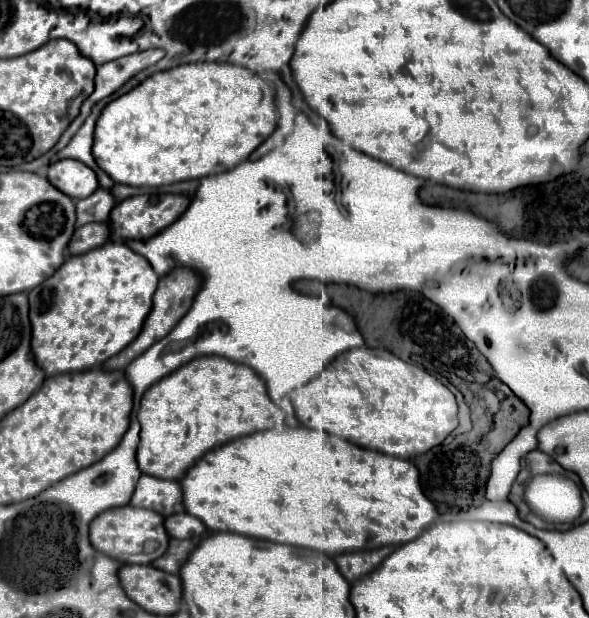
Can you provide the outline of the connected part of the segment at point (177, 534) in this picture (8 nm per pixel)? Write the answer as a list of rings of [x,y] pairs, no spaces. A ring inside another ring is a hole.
[[[188,512],[168,516],[164,524],[166,524],[166,530],[172,538],[192,538],[192,536],[200,536],[206,530],[204,522],[194,518]]]

